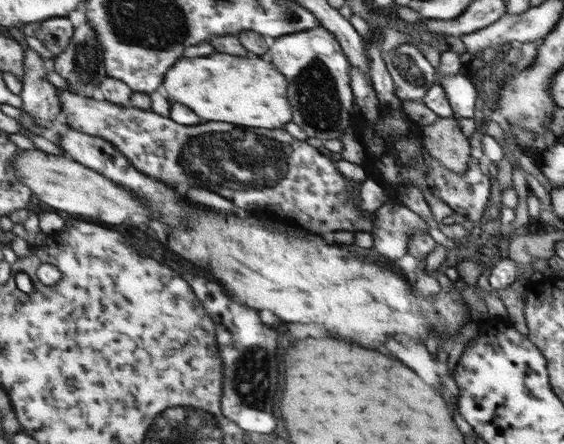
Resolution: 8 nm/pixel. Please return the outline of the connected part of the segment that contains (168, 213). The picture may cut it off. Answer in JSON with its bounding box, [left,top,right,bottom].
[57,125,472,349]

